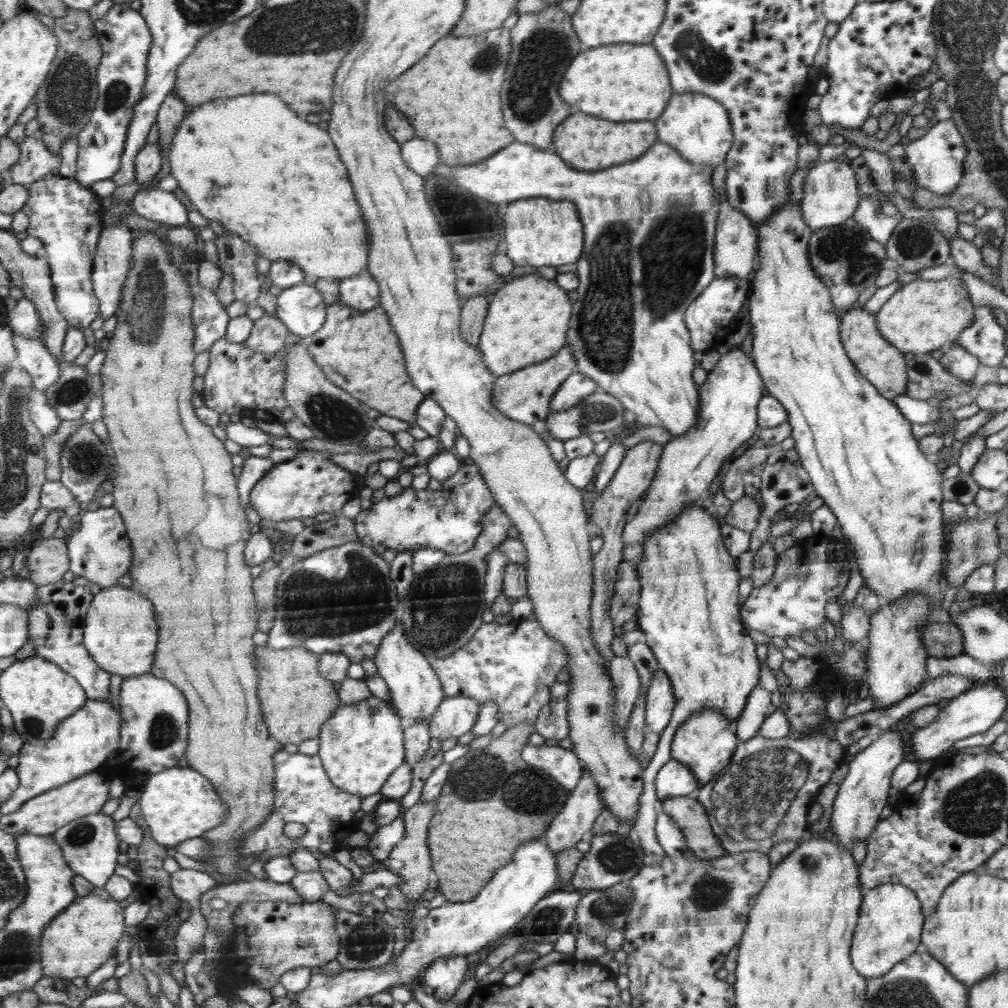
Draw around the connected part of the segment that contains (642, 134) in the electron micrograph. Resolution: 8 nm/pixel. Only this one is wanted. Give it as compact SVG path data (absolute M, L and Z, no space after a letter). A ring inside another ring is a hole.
M578 112L558 126L558 134L554 134L554 150L558 150L558 154L562 154L562 158L576 170L604 170L642 156L658 142L657 138L653 121L608 122Z

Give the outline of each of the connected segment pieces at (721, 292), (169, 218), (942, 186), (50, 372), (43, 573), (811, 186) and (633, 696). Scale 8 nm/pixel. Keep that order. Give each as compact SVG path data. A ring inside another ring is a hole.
M714 277L705 292L698 296L697 300L690 304L686 313L686 326L689 327L689 335L692 337L692 348L695 351L706 352L716 348L723 340L732 334L732 324L736 314L742 310L744 302L749 300L752 291L752 282L738 277Z
M159 186L143 188L132 201L134 210L148 220L156 220L172 227L190 225L188 206L168 190Z
M952 119L939 121L934 124L927 134L905 146L904 161L914 176L917 187L928 189L936 195L945 195L954 192L961 184L965 172L965 158L968 156L968 147L960 128Z
M14 333L18 352L17 363L33 376L35 389L46 391L61 381L63 368L57 356L49 350L44 341L33 340Z
M45 539L34 547L27 559L32 581L36 585L54 584L68 574L72 566L69 542L66 539Z
M836 159L816 165L805 176L803 197L800 201L802 214L810 229L824 229L825 226L840 225L848 221L860 205L860 191L856 181L856 173L846 162Z
M614 655L610 661L609 671L617 691L614 721L617 722L620 729L624 729L626 732L627 722L629 722L630 716L633 716L634 705L640 700L641 675L638 674L633 659L628 658L628 656Z

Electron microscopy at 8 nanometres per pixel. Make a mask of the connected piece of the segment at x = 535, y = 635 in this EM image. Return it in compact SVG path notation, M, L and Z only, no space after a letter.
M526 619L508 624L498 624L494 621L486 623L477 630L476 636L470 640L469 644L466 644L465 648L430 663L441 679L446 697L464 695L476 698L481 704L488 701L496 702L498 722L502 722L508 729L518 725L535 724L541 710L549 702L555 701L552 700L550 686L556 684L559 679L565 678L564 672L566 665L569 664L569 655L566 654L566 648L560 642L554 642L542 630L540 622Z

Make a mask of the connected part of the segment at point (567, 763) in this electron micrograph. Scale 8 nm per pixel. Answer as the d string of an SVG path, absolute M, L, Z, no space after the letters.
M526 744L521 757L527 763L546 771L572 794L580 784L584 766L577 754L560 746Z

